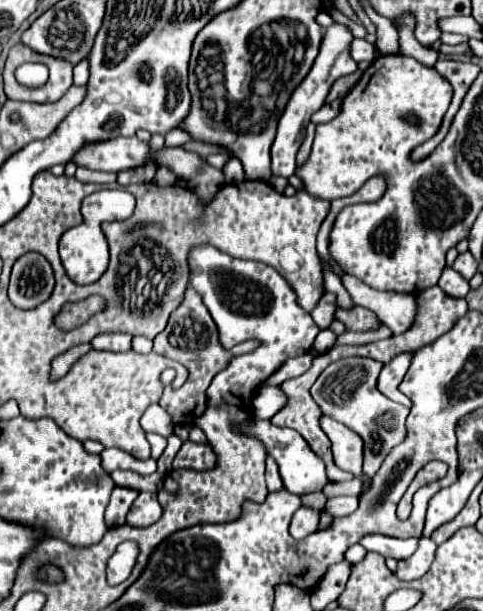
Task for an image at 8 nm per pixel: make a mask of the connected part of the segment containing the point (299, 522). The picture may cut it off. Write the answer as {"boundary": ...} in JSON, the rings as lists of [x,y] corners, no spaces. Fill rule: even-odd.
{"boundary":[[[301,505],[291,519],[291,527],[289,527],[291,537],[293,539],[305,539],[307,535],[315,533],[319,529],[319,517],[321,517],[321,511]]]}

